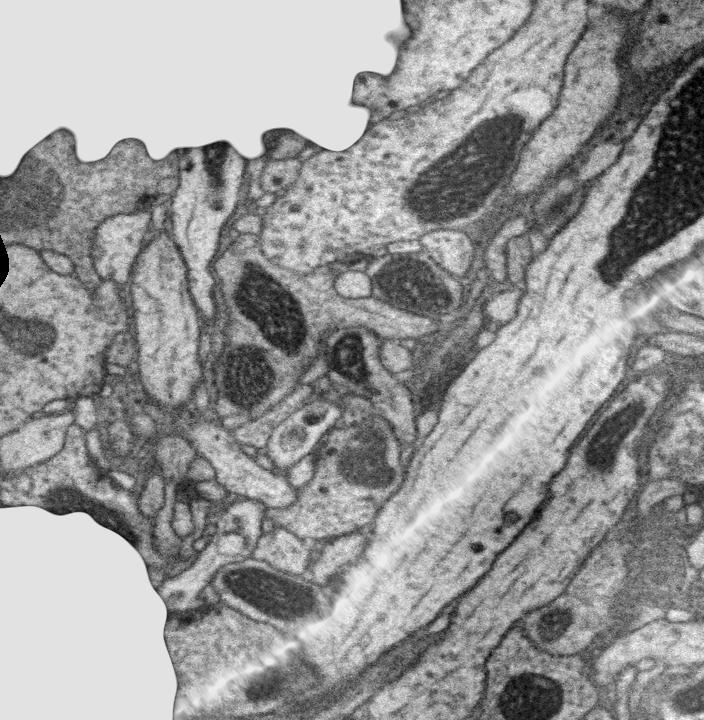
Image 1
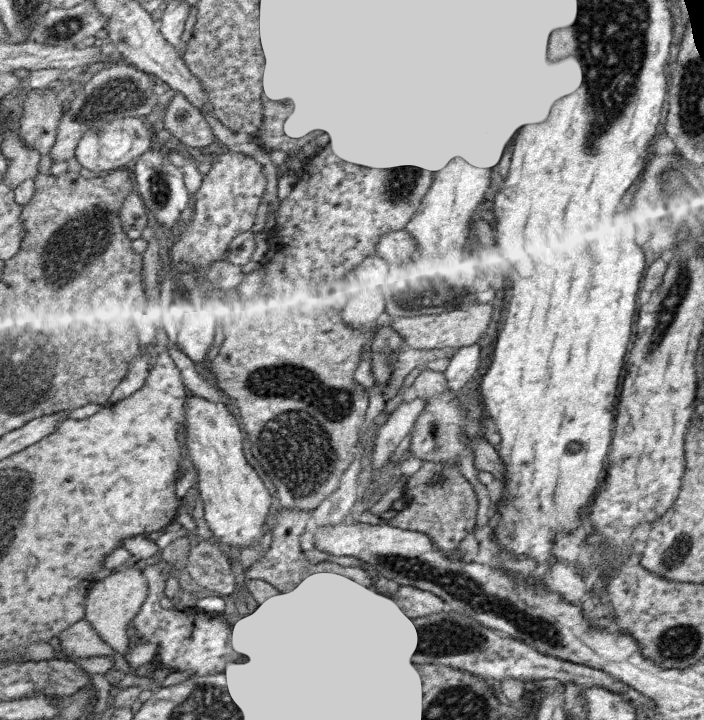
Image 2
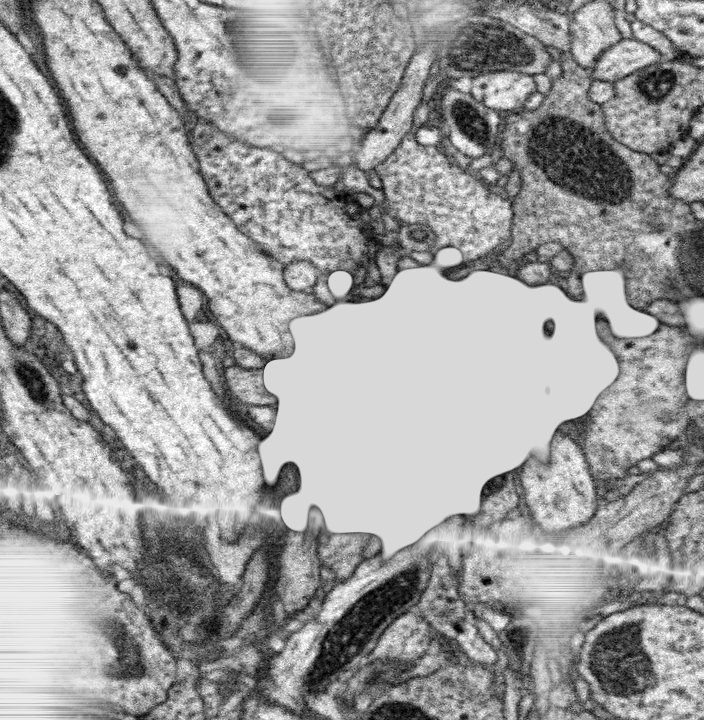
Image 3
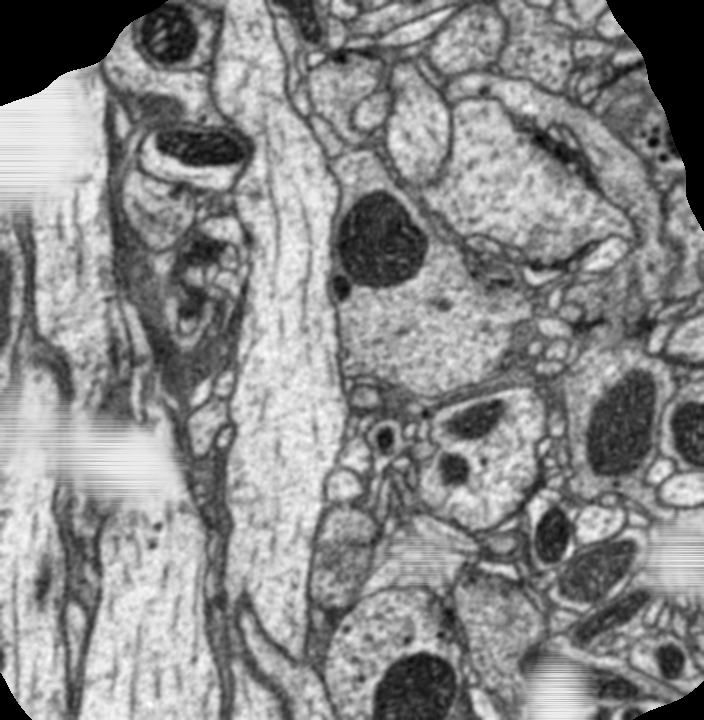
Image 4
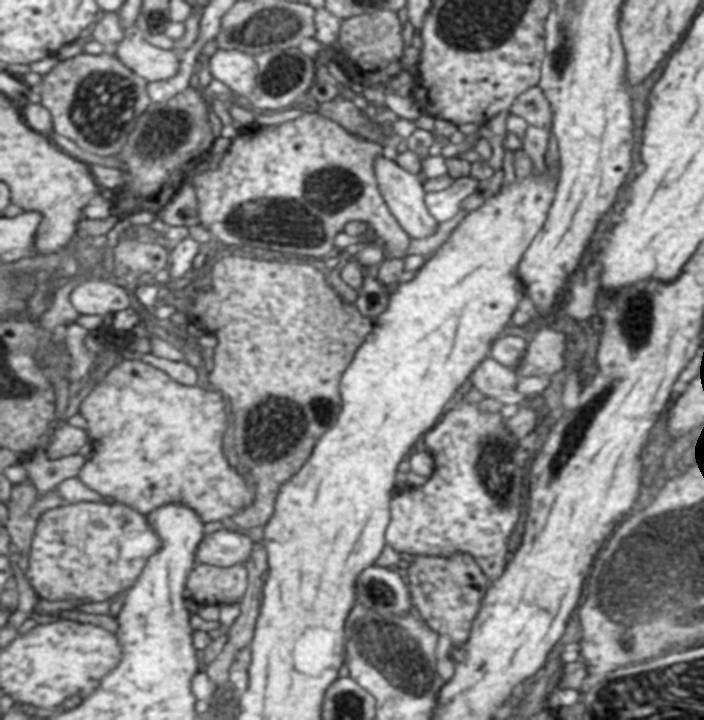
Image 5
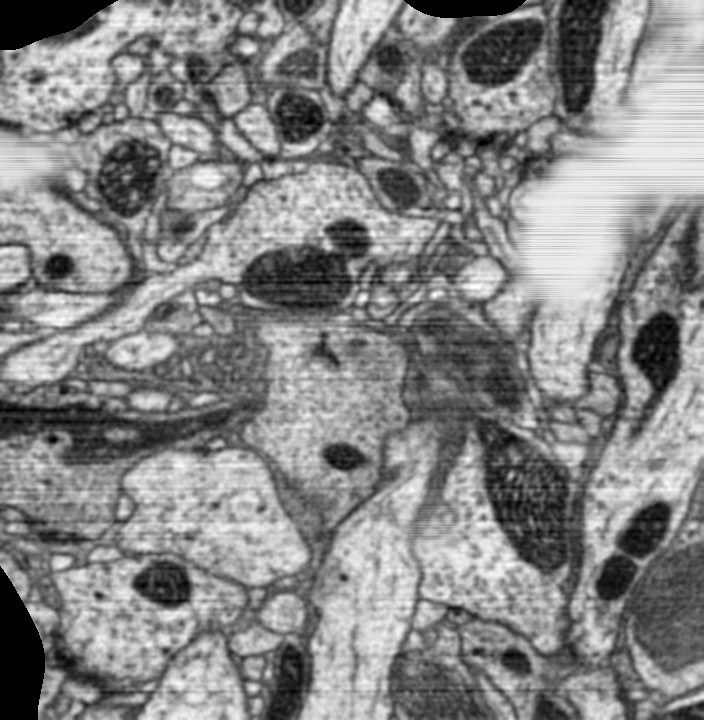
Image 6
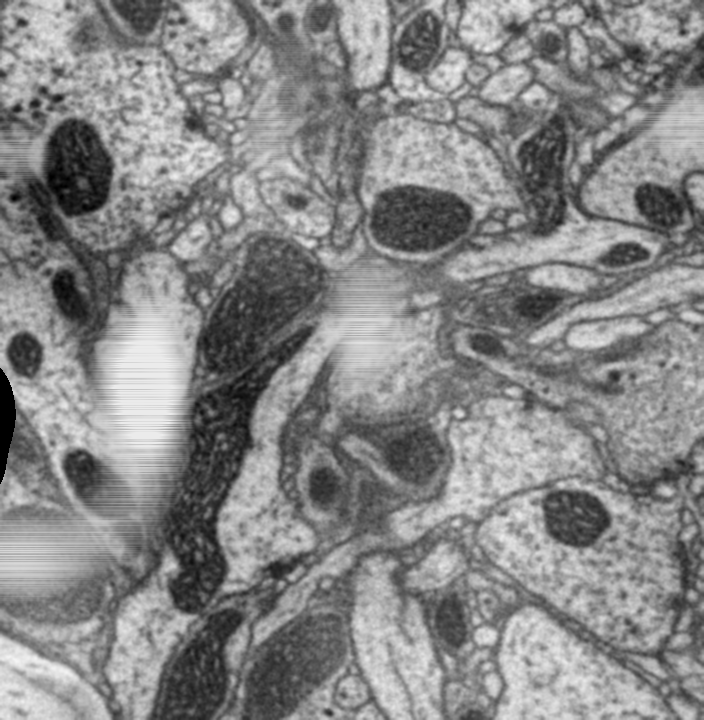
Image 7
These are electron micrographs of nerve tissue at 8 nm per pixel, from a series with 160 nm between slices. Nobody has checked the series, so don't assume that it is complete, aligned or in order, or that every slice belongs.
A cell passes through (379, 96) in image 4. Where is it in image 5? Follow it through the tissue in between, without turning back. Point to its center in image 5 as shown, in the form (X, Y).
(225, 548)

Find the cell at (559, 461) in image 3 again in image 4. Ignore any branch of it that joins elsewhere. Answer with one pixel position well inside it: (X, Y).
(417, 129)

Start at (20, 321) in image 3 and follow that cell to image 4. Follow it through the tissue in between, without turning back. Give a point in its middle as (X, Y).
(76, 618)

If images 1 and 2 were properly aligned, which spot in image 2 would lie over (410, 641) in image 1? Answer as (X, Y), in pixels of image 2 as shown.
(542, 642)

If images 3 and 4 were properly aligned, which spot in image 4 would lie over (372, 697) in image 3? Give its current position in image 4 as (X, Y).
(170, 72)

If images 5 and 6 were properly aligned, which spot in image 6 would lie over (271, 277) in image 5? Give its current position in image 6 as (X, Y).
(295, 333)

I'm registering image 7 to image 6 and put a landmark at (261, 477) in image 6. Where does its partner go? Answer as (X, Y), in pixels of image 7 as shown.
(474, 419)

